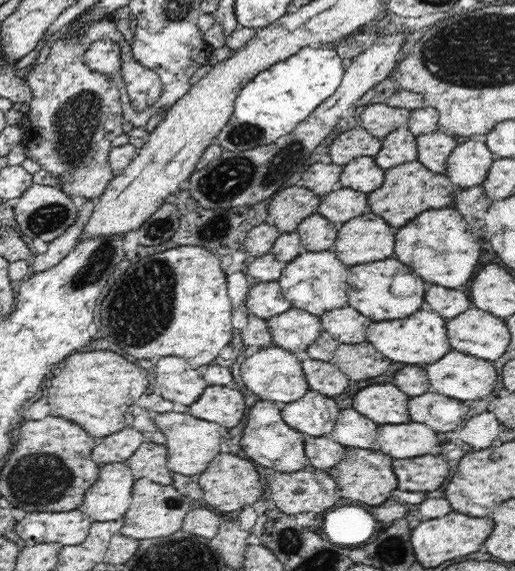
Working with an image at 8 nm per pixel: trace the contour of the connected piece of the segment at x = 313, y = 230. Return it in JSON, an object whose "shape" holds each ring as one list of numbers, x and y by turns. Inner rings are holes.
{"shape":[[315,214,306,217,297,227,301,244,306,252,323,252,332,249,339,226]]}

